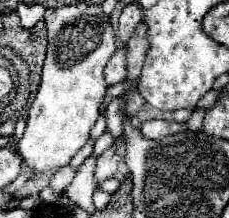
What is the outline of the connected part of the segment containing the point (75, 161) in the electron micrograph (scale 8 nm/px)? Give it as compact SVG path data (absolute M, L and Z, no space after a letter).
M89 137L87 143L85 143L85 145L83 145L75 155L73 155L73 159L71 159L71 163L69 163L73 169L77 169L77 167L79 167L79 165L81 165L81 163L83 163L91 153L93 153L93 143L95 143L95 141Z

